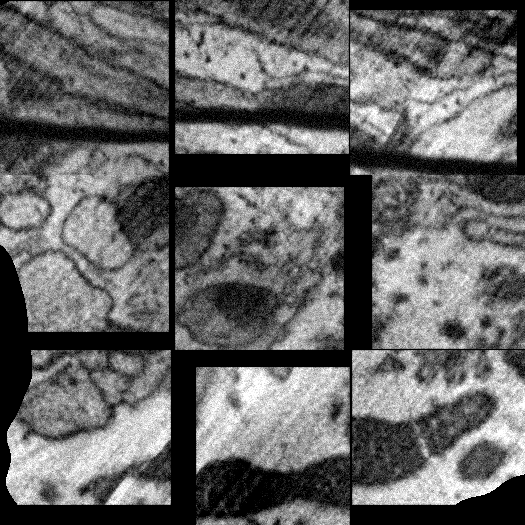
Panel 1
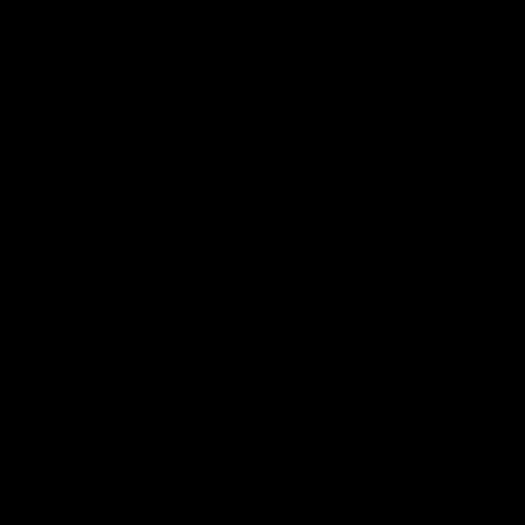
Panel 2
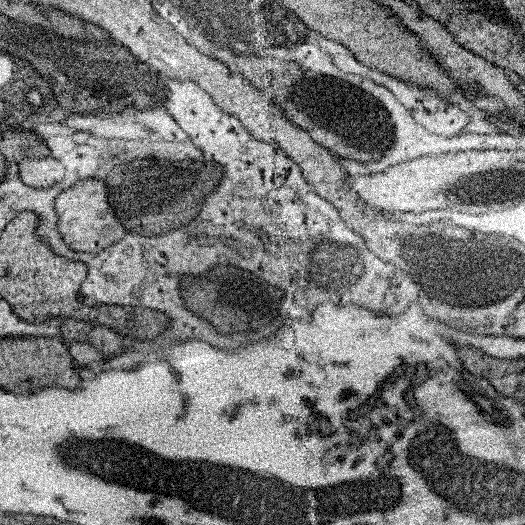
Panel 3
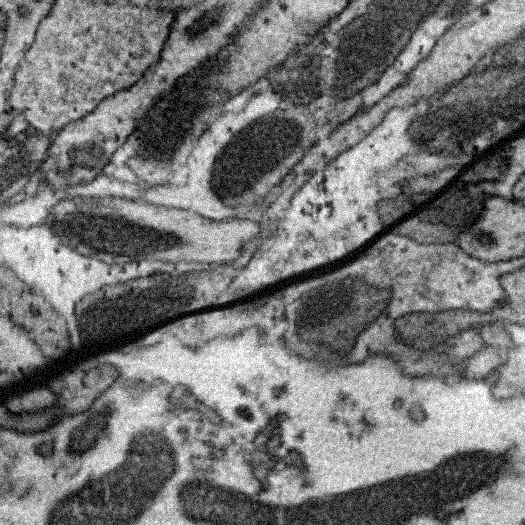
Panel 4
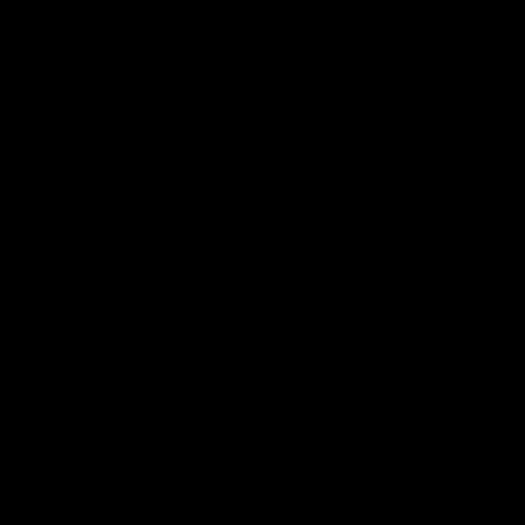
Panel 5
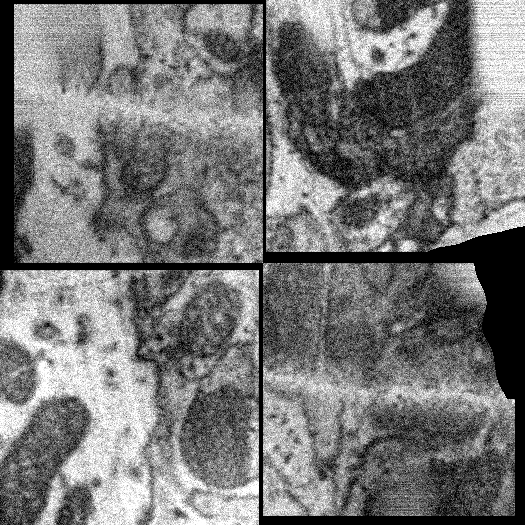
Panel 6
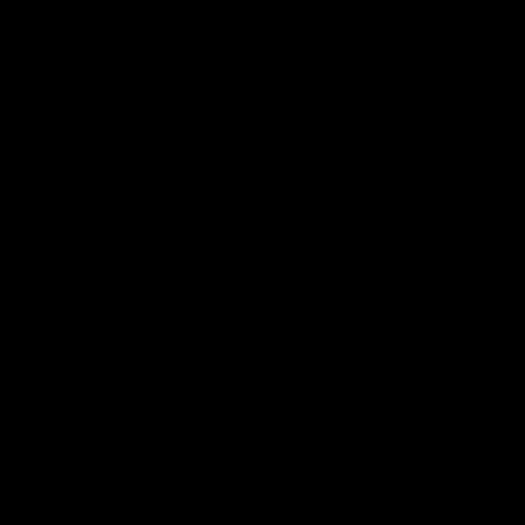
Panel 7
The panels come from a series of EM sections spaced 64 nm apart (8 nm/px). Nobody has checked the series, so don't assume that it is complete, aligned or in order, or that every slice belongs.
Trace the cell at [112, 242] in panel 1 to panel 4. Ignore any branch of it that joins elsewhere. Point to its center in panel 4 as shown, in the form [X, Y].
[504, 232]

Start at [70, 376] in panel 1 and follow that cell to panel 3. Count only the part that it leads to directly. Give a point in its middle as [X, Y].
[23, 366]

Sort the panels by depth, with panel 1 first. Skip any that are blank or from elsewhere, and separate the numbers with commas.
1, 3, 4, 6

